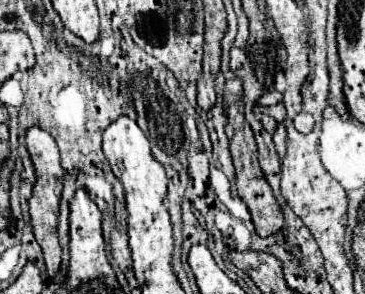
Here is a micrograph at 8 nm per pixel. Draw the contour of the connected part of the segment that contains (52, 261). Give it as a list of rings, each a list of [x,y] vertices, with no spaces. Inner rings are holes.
[[[31,126],[27,130],[27,150],[31,154],[31,162],[35,166],[35,176],[37,182],[33,186],[33,194],[29,198],[29,214],[31,214],[31,226],[33,234],[43,250],[45,264],[47,264],[47,274],[55,276],[61,266],[61,248],[59,248],[59,238],[57,238],[57,218],[59,218],[59,200],[61,200],[61,188],[63,188],[63,168],[59,162],[59,150],[53,140],[53,136],[37,126]]]

